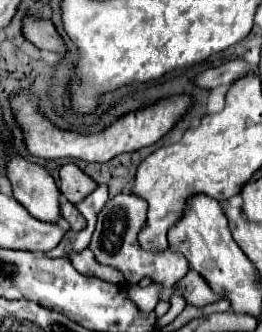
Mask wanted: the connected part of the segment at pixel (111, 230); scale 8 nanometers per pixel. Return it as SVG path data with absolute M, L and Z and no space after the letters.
M122 191L114 195L98 213L96 229L92 233L90 249L94 251L96 259L104 265L120 267L128 283L138 283L142 277L152 277L152 281L162 283L166 289L170 289L174 283L178 283L186 273L188 273L188 261L182 253L174 249L164 249L164 251L146 251L142 249L138 241L138 233L142 231L146 223L146 213L148 213L148 203L140 195L134 195L132 191Z

